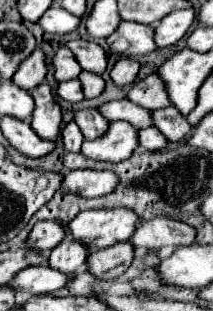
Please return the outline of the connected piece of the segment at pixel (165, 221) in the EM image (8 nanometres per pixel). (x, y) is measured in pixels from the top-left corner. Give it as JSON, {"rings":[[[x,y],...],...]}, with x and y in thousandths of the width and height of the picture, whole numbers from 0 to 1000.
{"rings":[[[723,701],[648,720],[610,778],[638,797],[751,804],[770,791],[883,791],[920,772],[920,733],[817,701]]]}

